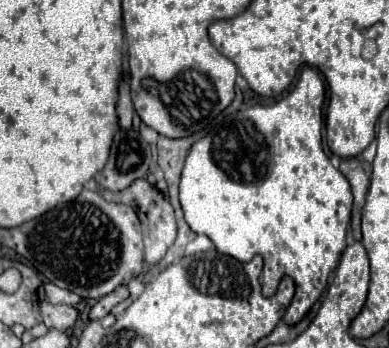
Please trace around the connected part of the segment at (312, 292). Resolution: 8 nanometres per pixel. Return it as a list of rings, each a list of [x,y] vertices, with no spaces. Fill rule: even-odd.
[[[304,66],[296,86],[280,102],[238,110],[224,124],[194,142],[180,178],[180,204],[192,232],[208,236],[220,254],[236,260],[248,262],[256,254],[264,258],[263,296],[276,292],[282,276],[294,278],[295,294],[283,317],[287,324],[298,324],[320,298],[330,272],[338,266],[340,254],[346,248],[346,228],[350,224],[350,184],[332,166],[322,146],[324,99],[325,87],[320,74]]]

